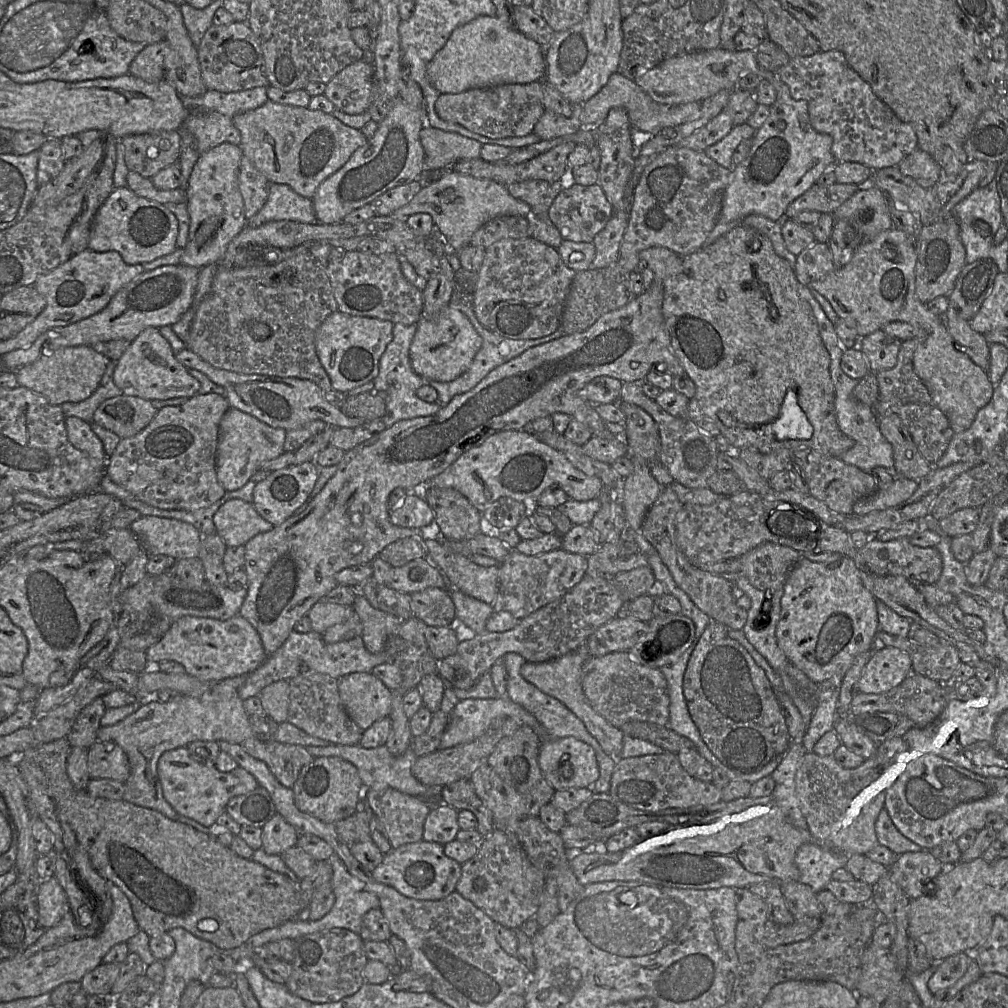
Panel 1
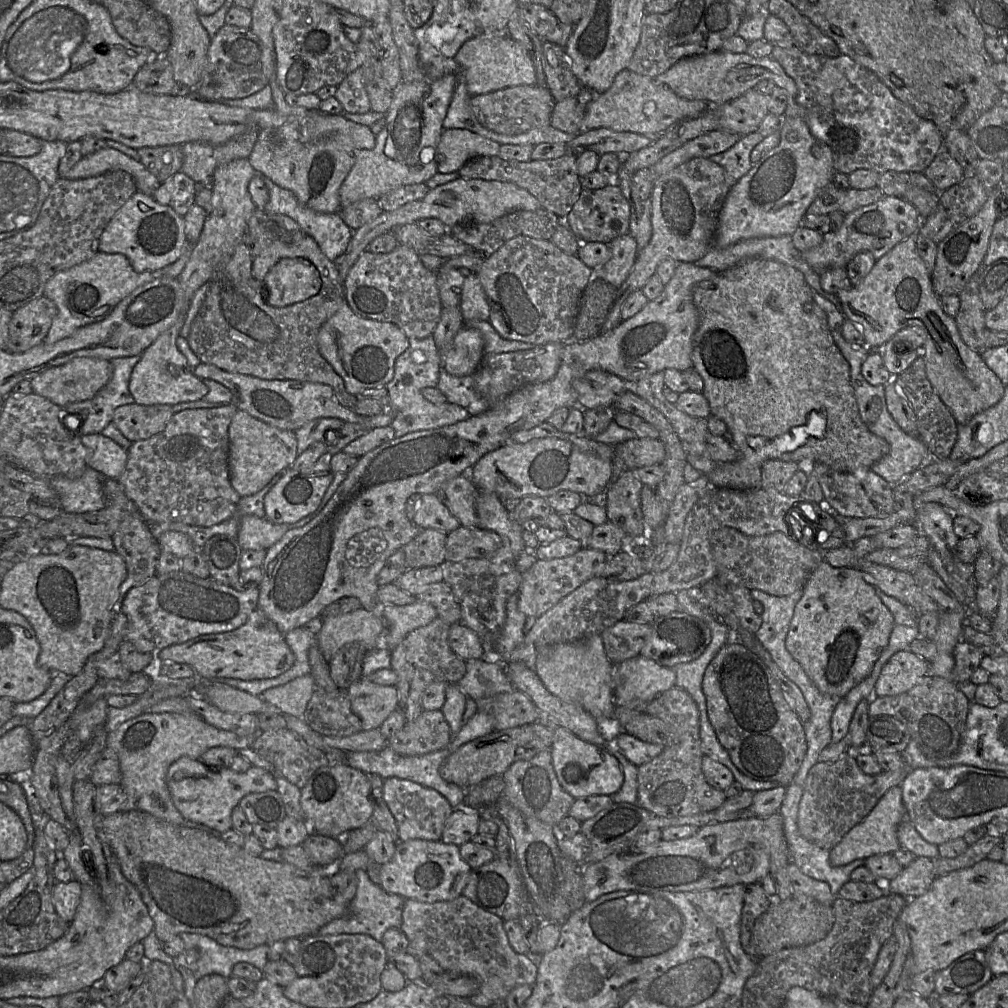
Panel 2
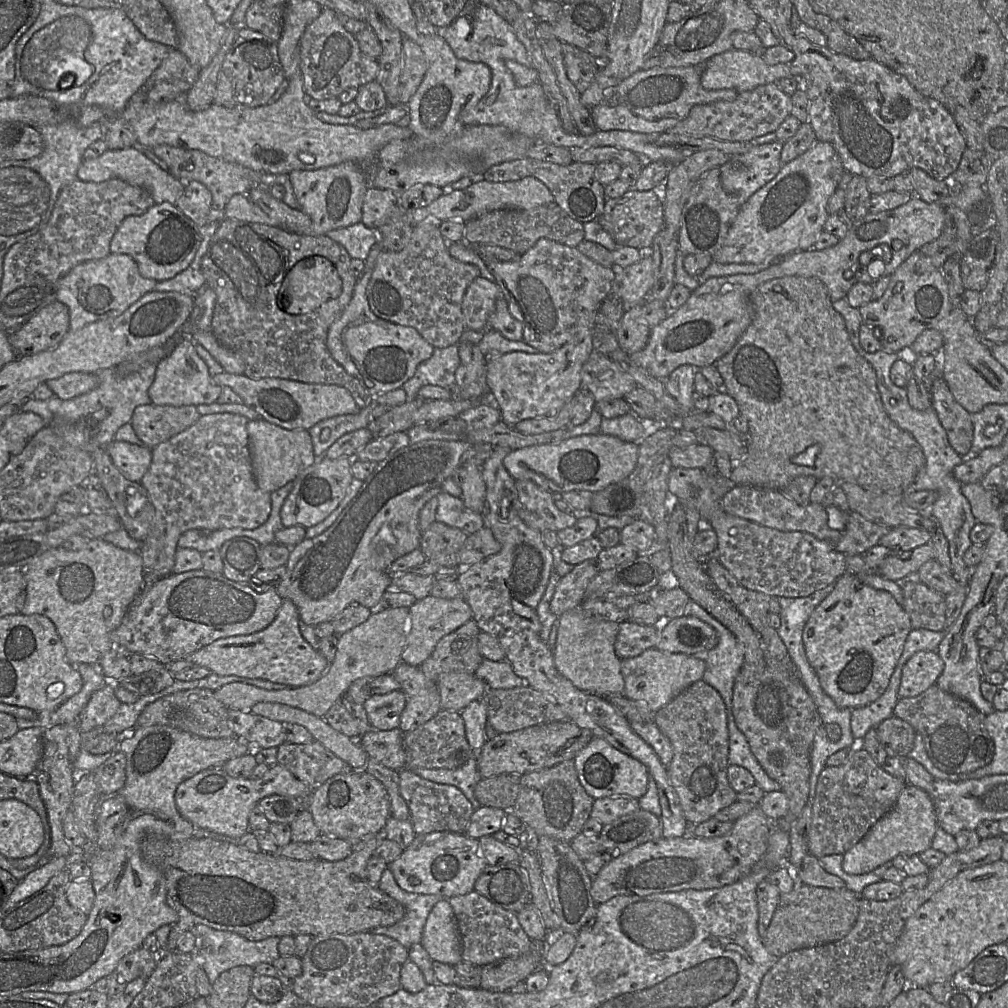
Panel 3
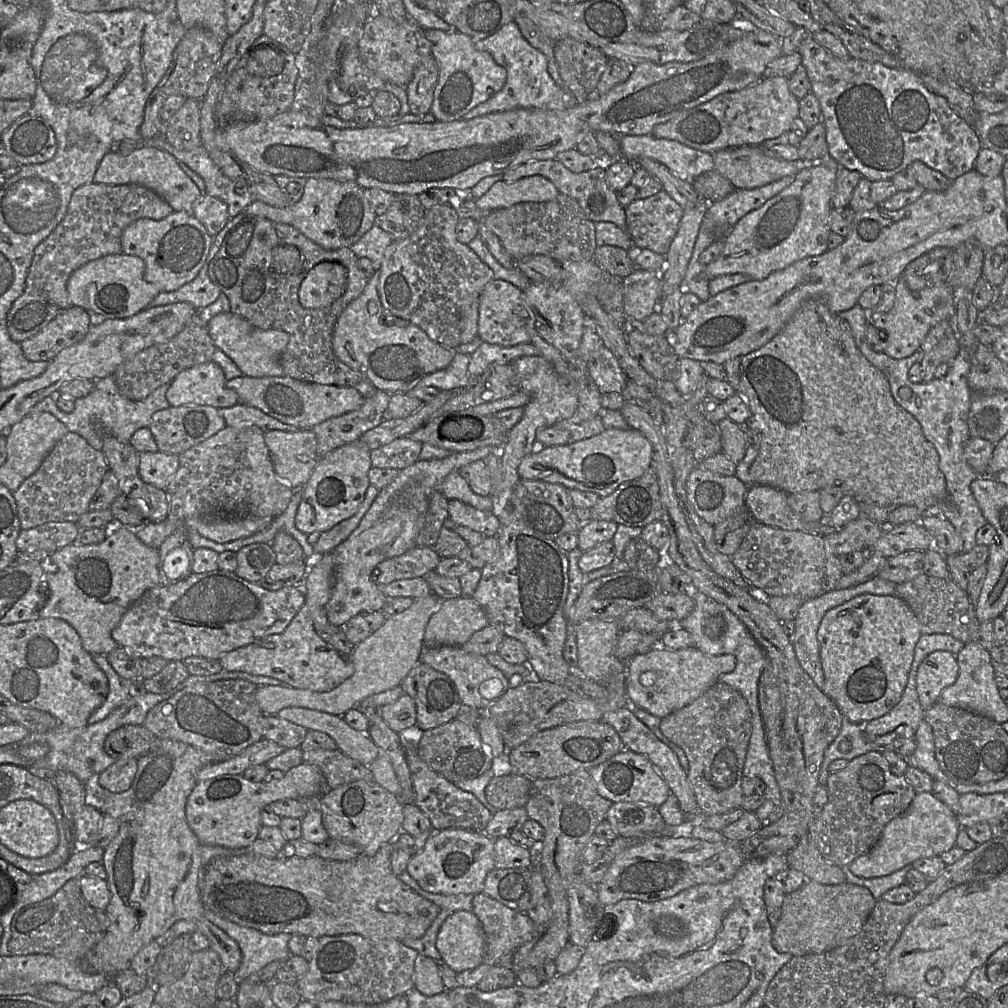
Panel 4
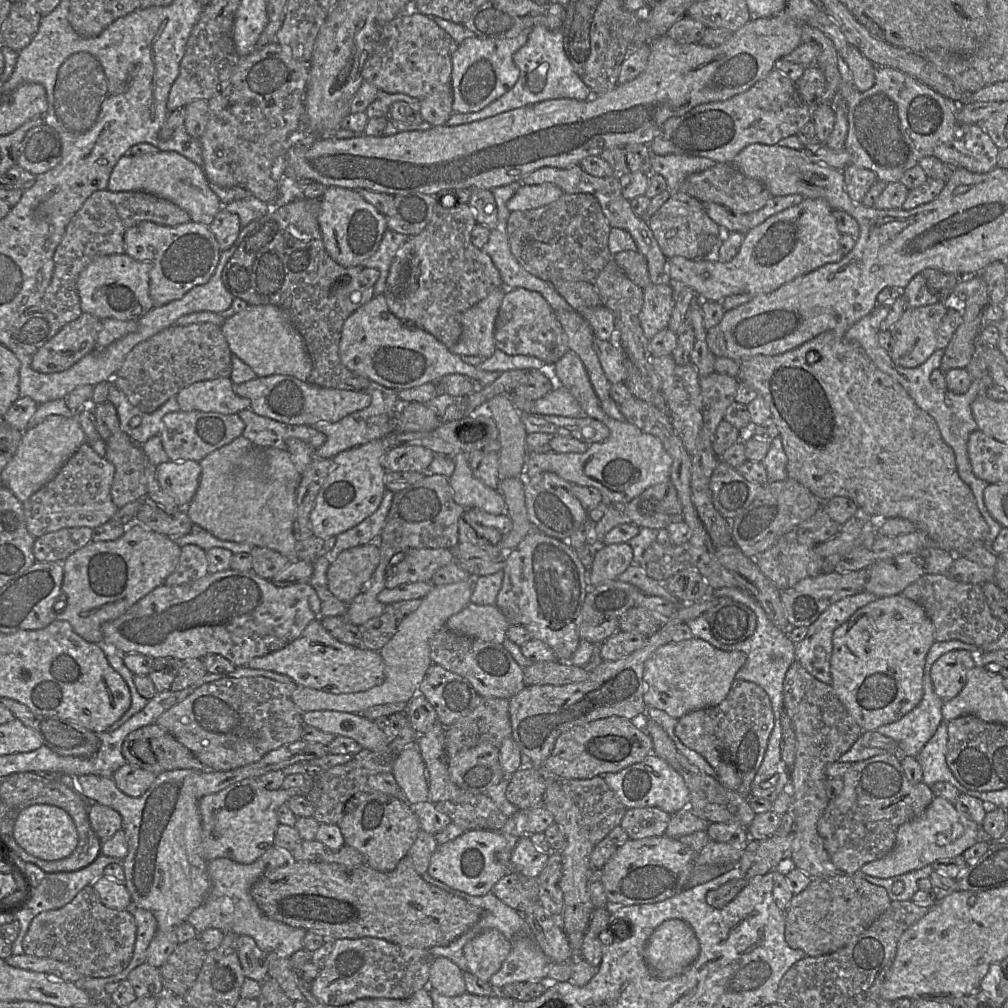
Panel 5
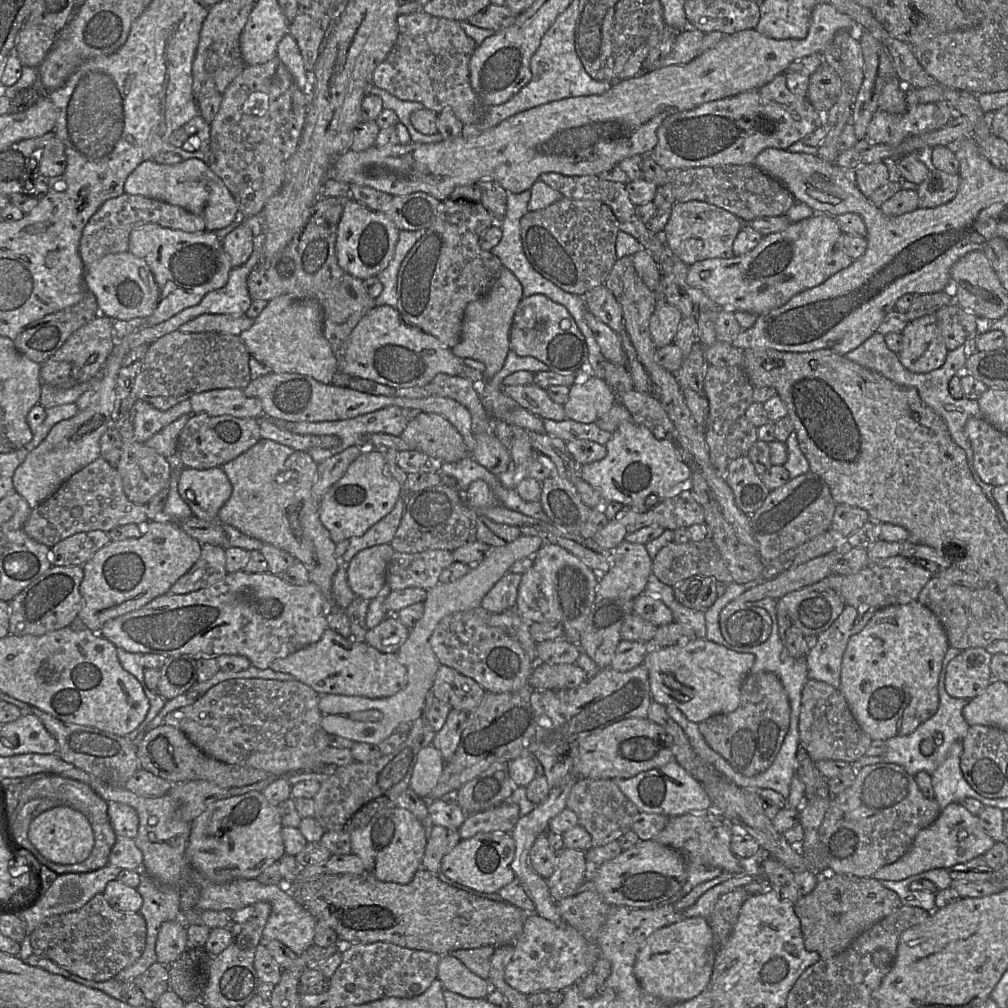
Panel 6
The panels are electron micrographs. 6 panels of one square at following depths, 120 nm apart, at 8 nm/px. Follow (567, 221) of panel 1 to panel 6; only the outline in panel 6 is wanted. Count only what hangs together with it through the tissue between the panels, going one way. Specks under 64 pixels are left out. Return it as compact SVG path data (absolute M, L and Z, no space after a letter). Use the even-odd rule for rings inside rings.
M701 201L676 202L662 239L671 253L688 265L707 259L733 258L733 242L744 225L739 217L715 205Z

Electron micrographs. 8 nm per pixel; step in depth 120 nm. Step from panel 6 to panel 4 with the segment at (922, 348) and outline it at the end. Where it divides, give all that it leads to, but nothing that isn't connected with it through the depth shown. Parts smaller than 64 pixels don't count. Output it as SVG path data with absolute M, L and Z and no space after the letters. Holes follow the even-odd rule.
M901 276L894 282L895 302L888 312L871 314L870 323L877 327L885 352L907 358L921 350L924 338L930 329L953 316L953 288L947 283L936 284L918 292L911 291Z

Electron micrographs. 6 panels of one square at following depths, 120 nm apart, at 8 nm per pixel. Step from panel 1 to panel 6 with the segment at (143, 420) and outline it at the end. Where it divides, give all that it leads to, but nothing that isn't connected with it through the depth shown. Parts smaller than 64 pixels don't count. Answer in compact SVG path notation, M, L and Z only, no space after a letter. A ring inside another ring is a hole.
M193 413L179 435L177 453L185 467L194 469L222 468L224 464L248 451L261 439L259 422L255 418Z

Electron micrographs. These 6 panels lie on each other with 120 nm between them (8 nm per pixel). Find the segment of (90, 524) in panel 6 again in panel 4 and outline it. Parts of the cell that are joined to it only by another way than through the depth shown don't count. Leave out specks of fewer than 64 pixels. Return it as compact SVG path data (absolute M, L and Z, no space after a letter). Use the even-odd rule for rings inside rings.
M68 431L51 449L40 467L12 492L20 527L31 529L47 522L73 522L89 511L108 464L102 450L93 448L82 436Z

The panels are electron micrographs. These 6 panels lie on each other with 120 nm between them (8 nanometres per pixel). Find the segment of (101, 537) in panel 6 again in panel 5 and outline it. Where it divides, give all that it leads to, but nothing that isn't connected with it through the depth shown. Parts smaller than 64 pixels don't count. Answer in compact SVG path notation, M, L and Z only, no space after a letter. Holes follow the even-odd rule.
M89 527L63 528L35 538L33 553L36 561L61 562L75 551L92 542Z

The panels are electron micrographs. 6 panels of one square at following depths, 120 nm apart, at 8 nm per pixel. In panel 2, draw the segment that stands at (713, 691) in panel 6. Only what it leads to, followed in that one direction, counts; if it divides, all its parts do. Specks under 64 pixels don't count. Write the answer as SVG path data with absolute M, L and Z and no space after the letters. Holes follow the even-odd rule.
M640 655L625 660L614 668L616 704L625 706L625 703L633 700L649 703L673 688L675 682L676 672L673 668L661 666Z

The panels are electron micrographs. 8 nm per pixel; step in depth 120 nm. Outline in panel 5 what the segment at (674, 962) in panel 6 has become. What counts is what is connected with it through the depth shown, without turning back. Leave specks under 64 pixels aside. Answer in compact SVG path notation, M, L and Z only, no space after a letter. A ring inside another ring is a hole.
M680 919L664 921L658 926L645 944L644 958L651 973L660 979L681 974L698 957L700 944L693 929Z

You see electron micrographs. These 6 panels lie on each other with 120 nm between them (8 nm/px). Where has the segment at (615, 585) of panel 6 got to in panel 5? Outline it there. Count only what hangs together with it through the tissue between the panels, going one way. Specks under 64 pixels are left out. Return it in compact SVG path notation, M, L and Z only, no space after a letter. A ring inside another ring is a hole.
M628 543L601 545L595 551L589 569L590 587L618 579L633 563L633 549Z

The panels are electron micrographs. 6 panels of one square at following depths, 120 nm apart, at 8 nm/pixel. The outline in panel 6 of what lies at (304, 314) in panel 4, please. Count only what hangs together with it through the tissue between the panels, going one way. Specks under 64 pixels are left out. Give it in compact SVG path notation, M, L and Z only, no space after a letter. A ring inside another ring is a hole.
M350 195L319 197L302 230L271 260L260 259L247 277L248 292L253 300L269 301L281 295L290 295L296 299L312 299L320 304L323 310L323 334L338 362L338 370L331 381L331 385L336 387L347 387L353 378L342 371L350 334L360 319L376 306L363 280L345 272L337 260L337 225L350 199Z

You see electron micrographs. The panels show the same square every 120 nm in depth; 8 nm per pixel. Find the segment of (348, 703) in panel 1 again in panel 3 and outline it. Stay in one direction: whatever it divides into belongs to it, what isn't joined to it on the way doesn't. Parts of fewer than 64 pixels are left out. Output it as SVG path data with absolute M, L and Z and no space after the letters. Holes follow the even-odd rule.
M400 689L384 695L372 695L365 701L363 707L371 727L386 731L399 728L405 704L406 697Z

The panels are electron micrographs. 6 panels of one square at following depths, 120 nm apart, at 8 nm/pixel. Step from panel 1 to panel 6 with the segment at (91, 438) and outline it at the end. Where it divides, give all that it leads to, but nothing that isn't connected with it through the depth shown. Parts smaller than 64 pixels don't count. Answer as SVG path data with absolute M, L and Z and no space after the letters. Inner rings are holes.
M185 467L180 473L178 492L196 517L219 522L218 513L232 494L232 485L222 468Z

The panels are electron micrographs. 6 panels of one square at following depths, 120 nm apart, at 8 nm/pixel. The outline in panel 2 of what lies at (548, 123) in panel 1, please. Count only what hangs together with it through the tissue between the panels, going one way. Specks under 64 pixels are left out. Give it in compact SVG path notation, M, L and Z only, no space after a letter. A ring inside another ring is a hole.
M583 88L577 95L556 102L552 110L550 125L565 133L577 134L588 104L598 95L600 94Z

